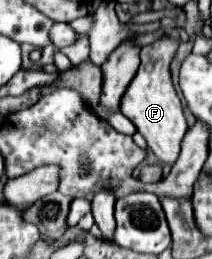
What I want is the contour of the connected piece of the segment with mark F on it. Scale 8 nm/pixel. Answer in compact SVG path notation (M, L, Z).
M163 36L157 42L143 46L139 70L135 78L131 80L127 92L123 94L123 102L121 102L123 116L127 116L137 126L137 132L147 140L149 150L155 154L155 158L163 166L175 164L175 160L179 158L181 140L187 132L187 120L185 120L181 100L173 88L171 72L169 72L169 64L175 50L177 50L177 40L169 36Z

